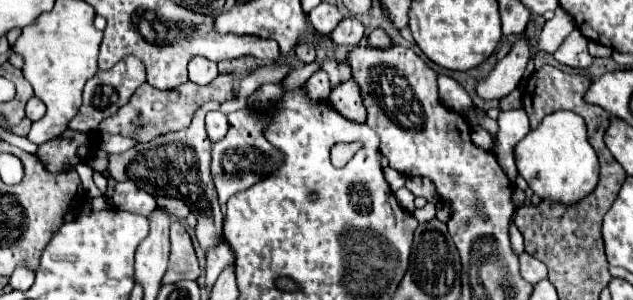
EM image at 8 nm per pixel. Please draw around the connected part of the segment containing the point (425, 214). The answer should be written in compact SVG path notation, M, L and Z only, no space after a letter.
M426 203L422 209L414 211L414 217L418 219L418 223L430 221L430 219L434 219L434 215L436 215L436 205L434 203Z

